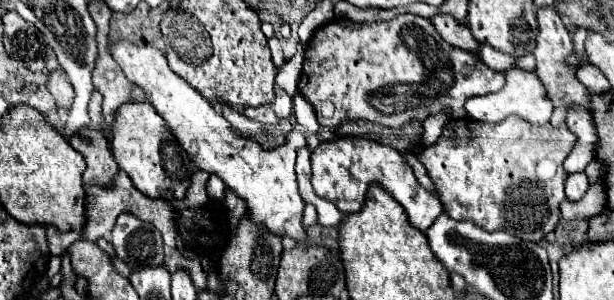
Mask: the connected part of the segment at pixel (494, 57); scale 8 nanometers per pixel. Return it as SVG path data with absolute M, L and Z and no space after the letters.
M481 44L481 46L479 46L479 58L483 58L485 64L487 64L491 70L499 70L499 72L511 68L511 66L515 64L515 60L517 60L517 58L513 58L513 56L507 56L507 54L503 54L503 52L493 50L493 48L487 46L487 44Z

